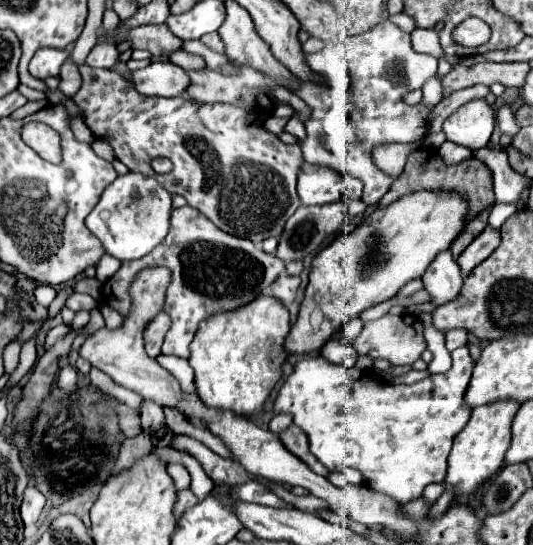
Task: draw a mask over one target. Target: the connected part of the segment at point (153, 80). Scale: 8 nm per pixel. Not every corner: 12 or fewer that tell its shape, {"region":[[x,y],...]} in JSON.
{"region":[[169,61],[133,71],[133,89],[149,97],[177,97],[187,73]]}

